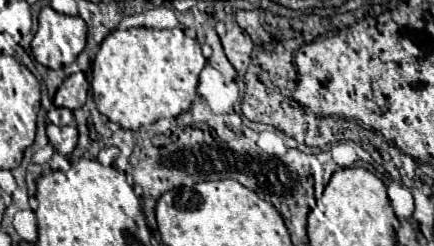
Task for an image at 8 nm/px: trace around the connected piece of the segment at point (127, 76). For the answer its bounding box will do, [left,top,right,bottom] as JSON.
[91,28,205,130]

